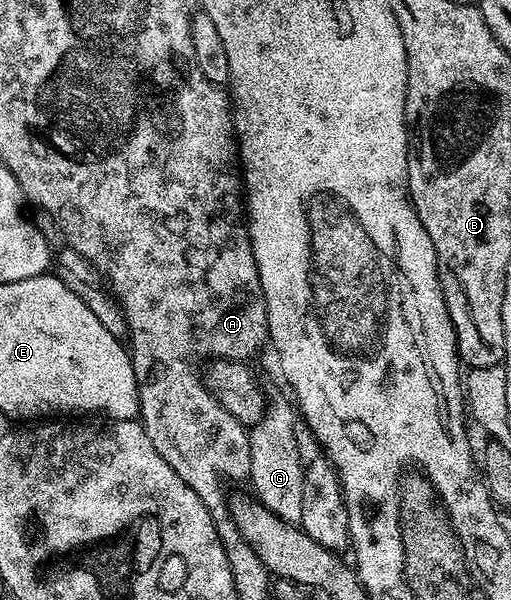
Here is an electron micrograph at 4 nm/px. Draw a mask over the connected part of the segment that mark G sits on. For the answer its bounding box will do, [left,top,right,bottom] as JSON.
[250,392,305,523]

